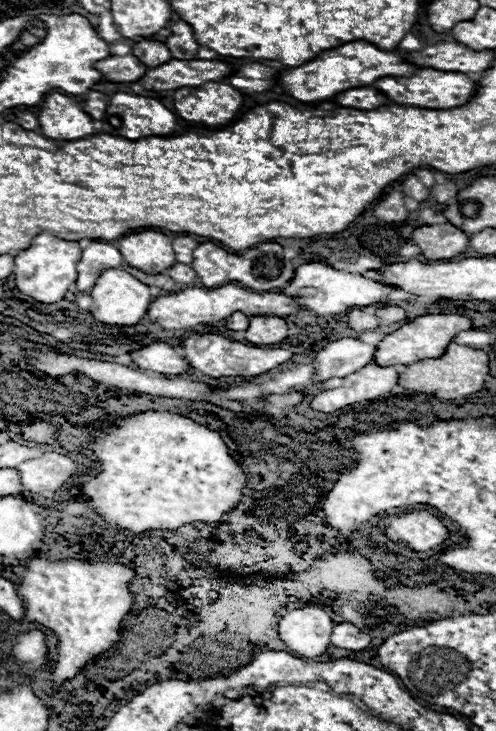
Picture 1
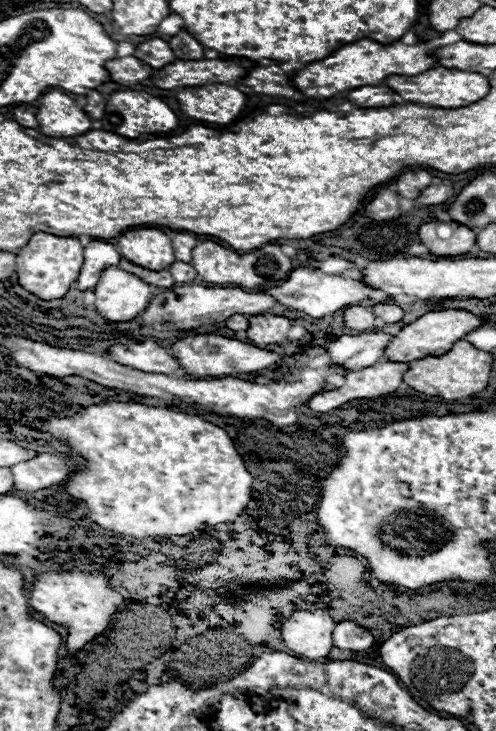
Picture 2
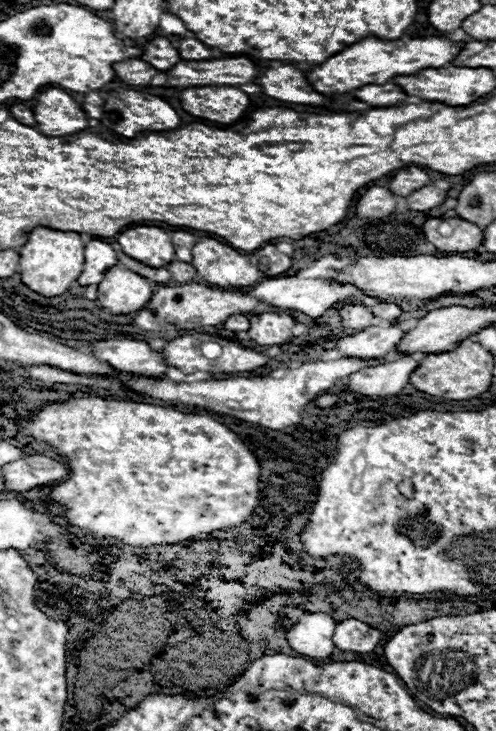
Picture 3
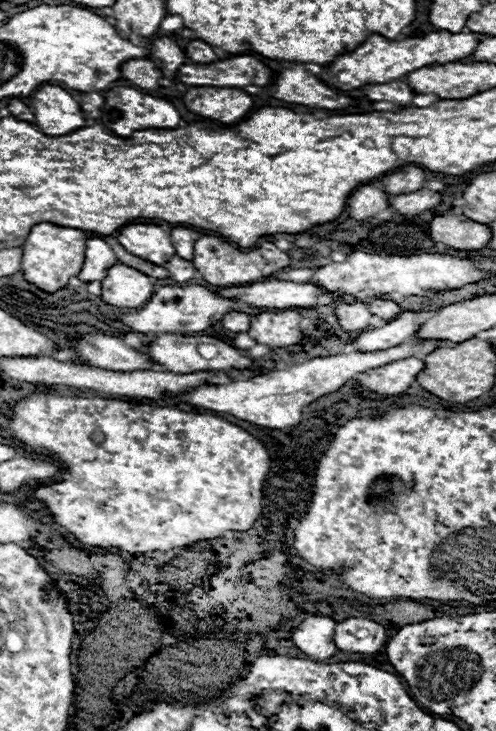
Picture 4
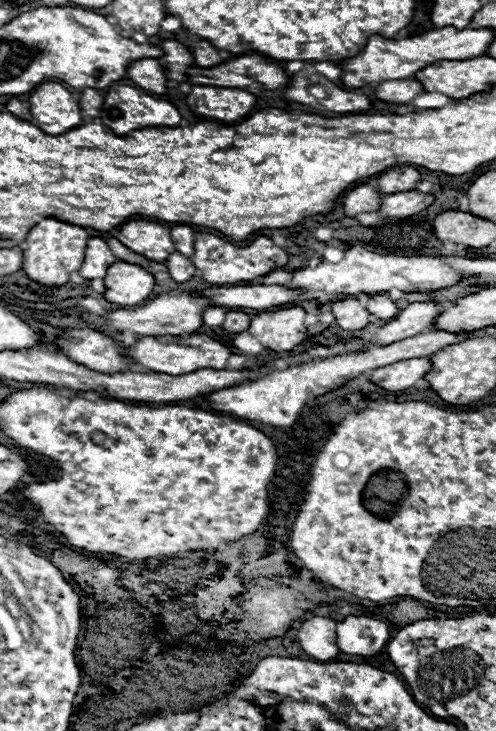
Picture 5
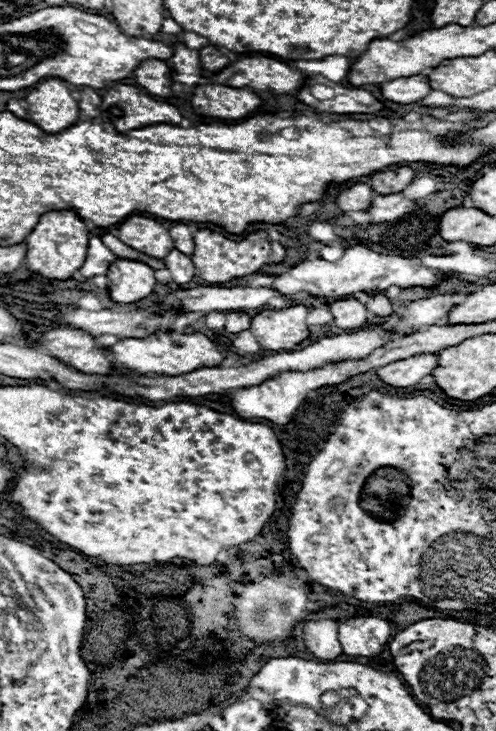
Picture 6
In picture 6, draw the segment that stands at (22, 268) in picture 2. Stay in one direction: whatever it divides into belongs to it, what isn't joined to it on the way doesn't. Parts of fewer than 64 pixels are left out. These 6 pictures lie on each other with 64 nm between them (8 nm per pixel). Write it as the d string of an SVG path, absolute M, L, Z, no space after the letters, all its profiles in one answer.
M46 212L26 238L26 268L48 280L68 280L84 264L88 238L88 228L76 214Z

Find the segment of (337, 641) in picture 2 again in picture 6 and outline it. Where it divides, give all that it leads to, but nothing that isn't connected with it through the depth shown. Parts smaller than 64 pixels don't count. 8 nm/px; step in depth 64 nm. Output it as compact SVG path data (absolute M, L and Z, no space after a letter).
M358 616L338 624L338 640L348 656L376 656L390 640L390 626L382 618Z

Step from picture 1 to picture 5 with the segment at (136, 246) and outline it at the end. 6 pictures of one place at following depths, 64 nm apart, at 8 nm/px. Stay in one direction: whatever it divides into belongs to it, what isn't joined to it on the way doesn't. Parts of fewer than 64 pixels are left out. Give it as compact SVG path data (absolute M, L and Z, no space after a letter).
M128 220L114 232L114 236L132 252L154 262L166 262L166 258L176 252L169 228L151 220Z

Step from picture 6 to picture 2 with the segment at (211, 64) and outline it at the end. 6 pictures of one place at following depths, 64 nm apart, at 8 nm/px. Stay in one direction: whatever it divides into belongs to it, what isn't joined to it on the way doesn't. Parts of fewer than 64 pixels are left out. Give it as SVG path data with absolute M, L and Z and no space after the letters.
M182 28L176 36L172 36L168 44L170 44L174 56L180 58L180 60L200 60L200 58L204 58L202 44L186 28Z

